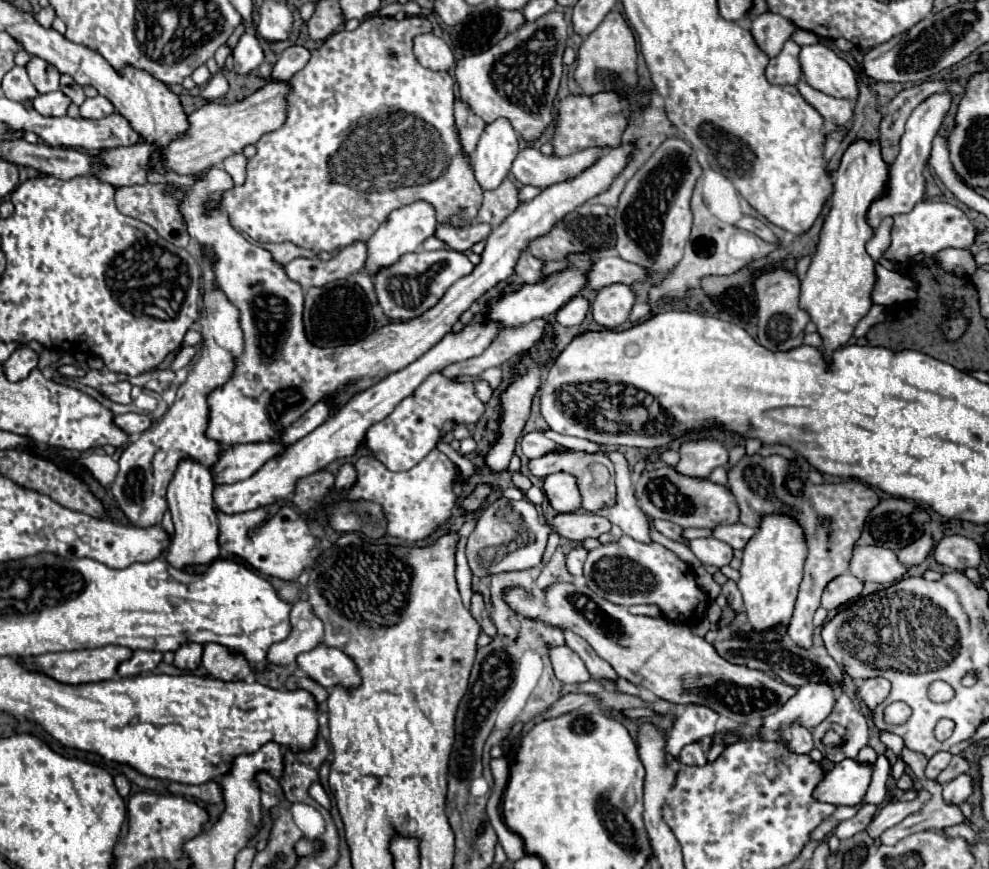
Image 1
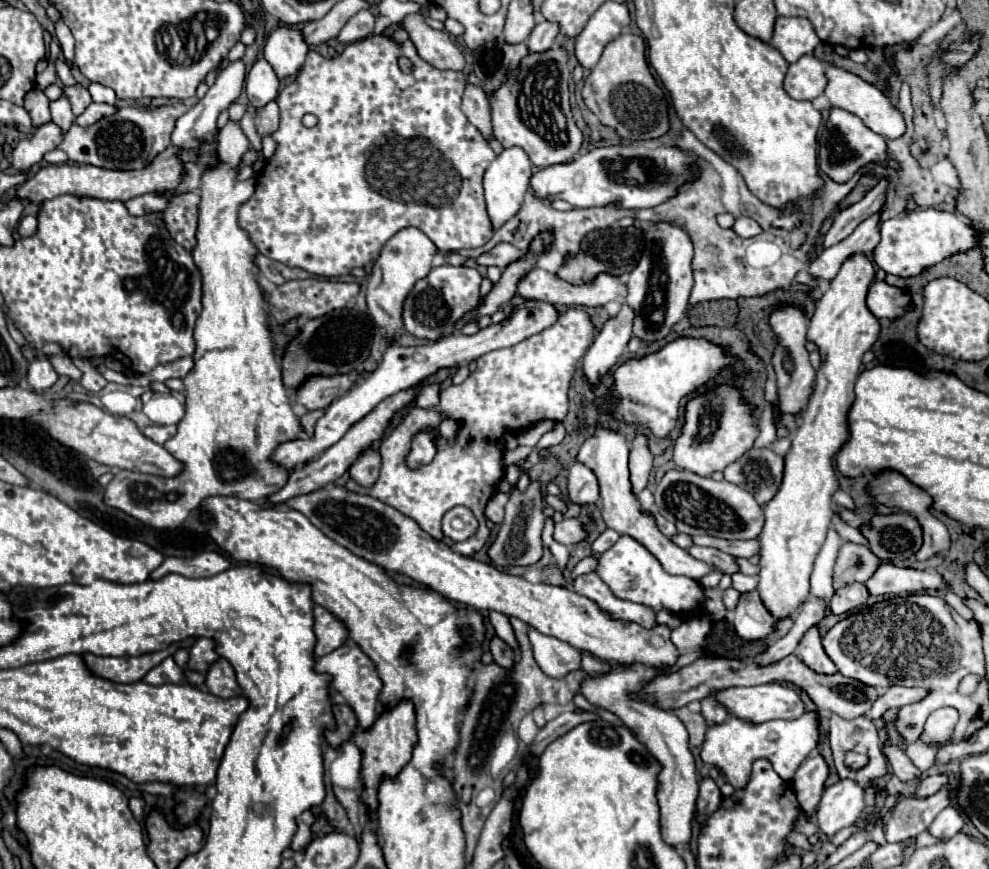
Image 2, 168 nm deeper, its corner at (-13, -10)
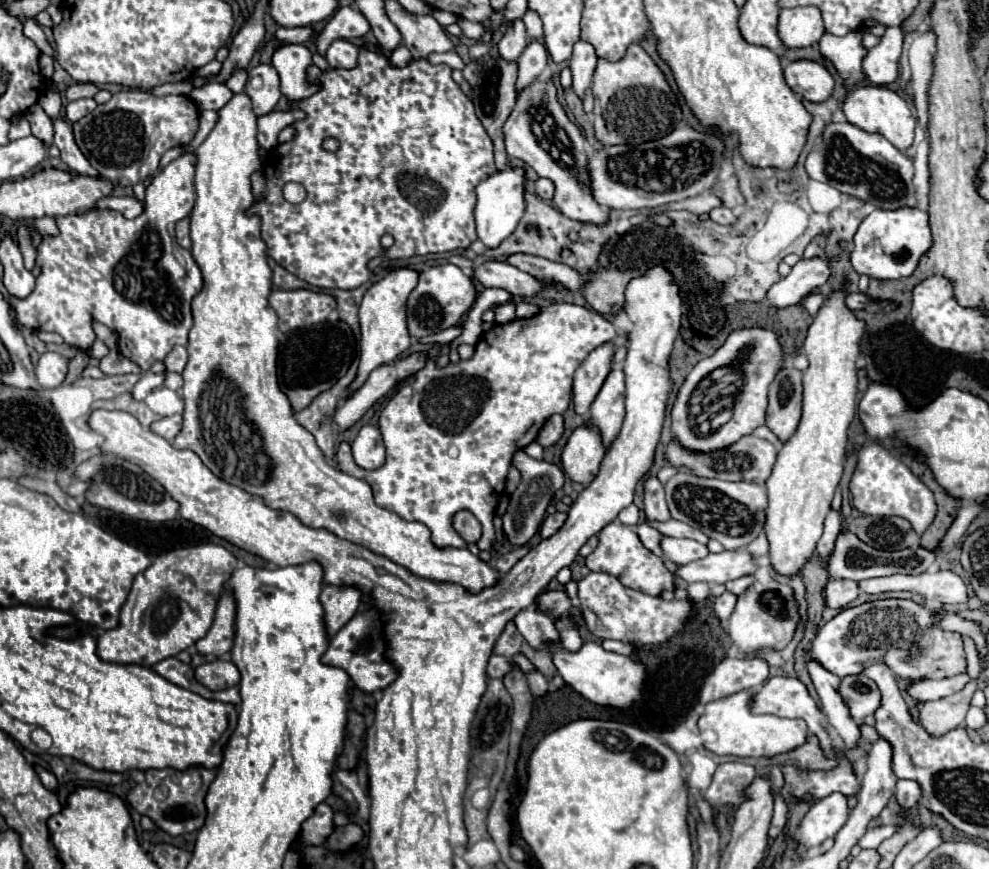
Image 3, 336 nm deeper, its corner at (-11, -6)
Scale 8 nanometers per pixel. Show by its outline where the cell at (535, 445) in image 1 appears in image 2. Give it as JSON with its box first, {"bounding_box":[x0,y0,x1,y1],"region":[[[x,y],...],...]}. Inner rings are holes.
{"bounding_box":[577,425,717,581],"region":[[[599,425],[595,429],[595,433],[585,439],[583,447],[579,449],[579,455],[577,459],[581,463],[585,463],[599,479],[599,485],[601,485],[601,515],[603,515],[603,521],[609,529],[615,529],[617,533],[621,535],[629,535],[633,539],[637,539],[639,543],[643,543],[657,559],[659,563],[663,565],[663,569],[671,575],[685,575],[689,579],[695,579],[695,581],[701,581],[707,573],[711,571],[717,571],[715,565],[709,565],[709,563],[703,563],[703,561],[697,561],[693,559],[685,549],[677,547],[669,537],[665,537],[657,525],[655,525],[655,519],[649,515],[649,513],[641,513],[639,511],[639,501],[637,501],[637,495],[633,495],[631,491],[631,481],[629,481],[629,469],[627,469],[627,461],[629,461],[629,445],[623,437],[623,433],[611,425]]]}

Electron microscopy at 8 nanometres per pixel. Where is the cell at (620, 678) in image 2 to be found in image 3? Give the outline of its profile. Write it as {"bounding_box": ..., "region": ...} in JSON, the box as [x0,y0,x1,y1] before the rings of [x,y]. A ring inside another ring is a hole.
{"bounding_box":[551,643,649,711],"region":[[[583,643],[581,651],[577,653],[569,653],[563,645],[557,645],[551,651],[553,651],[553,663],[559,675],[565,679],[565,683],[571,685],[577,693],[581,693],[591,703],[629,711],[629,709],[635,709],[643,699],[643,687],[649,673],[639,659],[605,651],[597,643]]]}

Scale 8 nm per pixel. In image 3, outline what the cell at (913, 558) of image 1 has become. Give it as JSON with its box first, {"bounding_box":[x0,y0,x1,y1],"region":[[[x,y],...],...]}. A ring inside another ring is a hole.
{"bounding_box":[849,441,937,535],"region":[[[867,441],[859,451],[857,469],[851,477],[849,489],[853,495],[853,505],[865,515],[905,517],[909,519],[909,523],[919,535],[923,535],[923,531],[933,523],[937,513],[937,505],[931,489],[925,487],[925,483],[921,483],[921,479],[915,477],[911,469],[899,457],[893,455],[891,449],[879,445],[877,441]]]}

